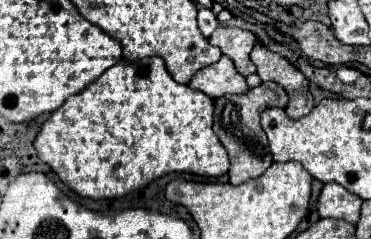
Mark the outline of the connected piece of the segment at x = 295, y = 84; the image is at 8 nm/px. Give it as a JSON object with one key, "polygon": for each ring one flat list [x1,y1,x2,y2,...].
{"polygon":[[260,43,252,49,250,59,256,65,256,75,260,77,262,83,274,81,284,87,284,91,290,97,288,109,286,109,286,115,290,119,300,119,314,109,314,97,308,89,308,79,296,67,292,67,292,63,268,51]]}

